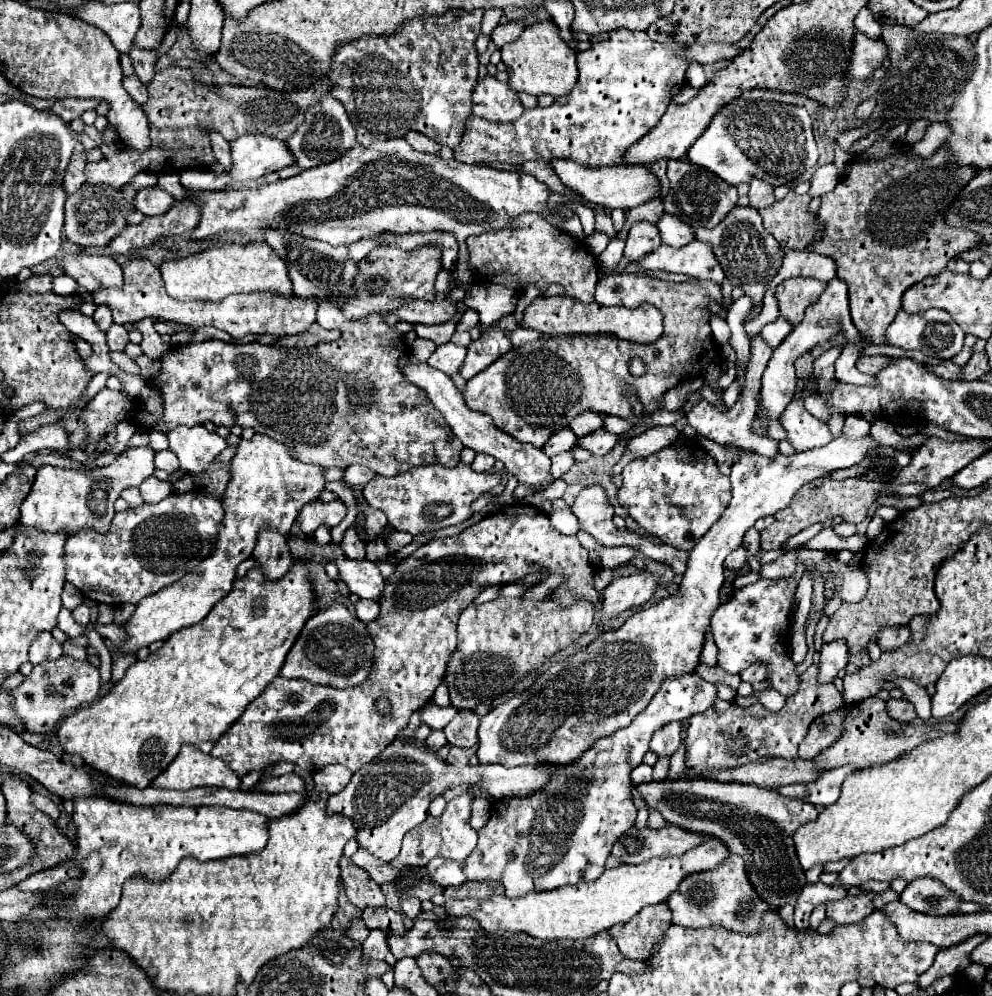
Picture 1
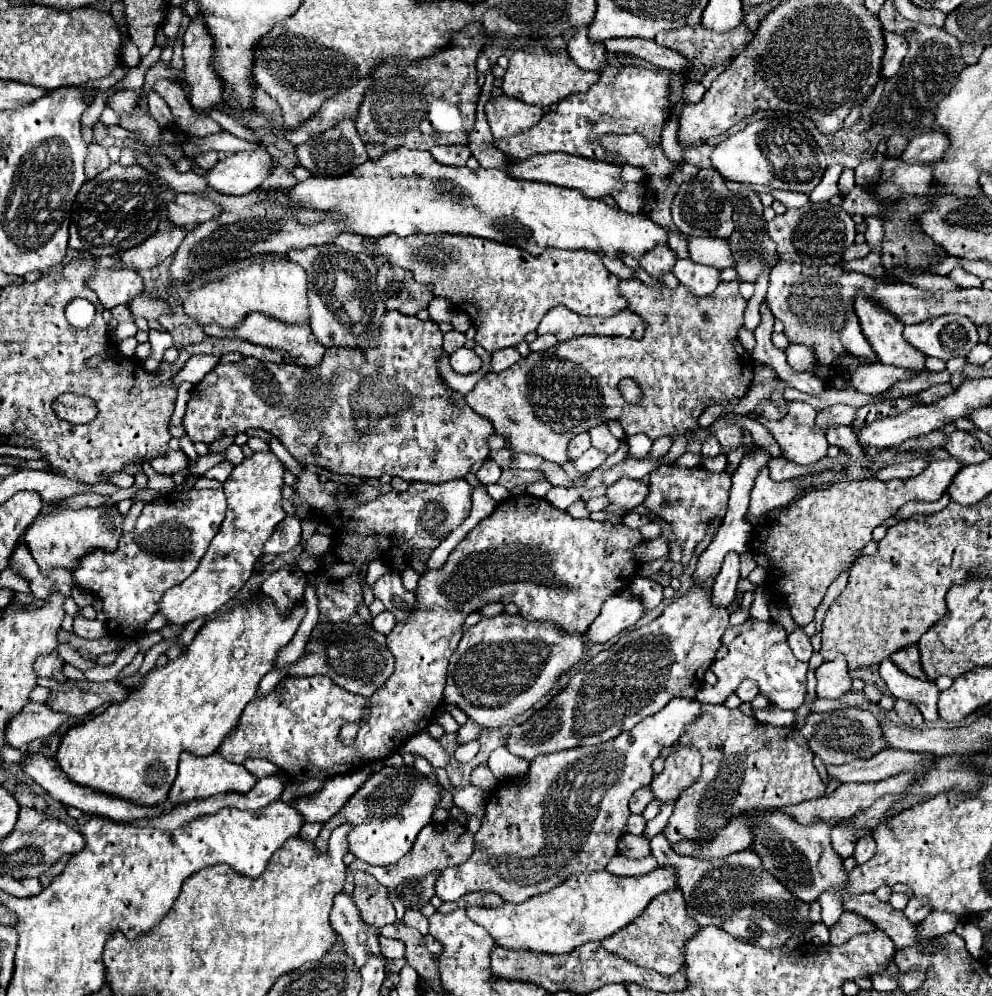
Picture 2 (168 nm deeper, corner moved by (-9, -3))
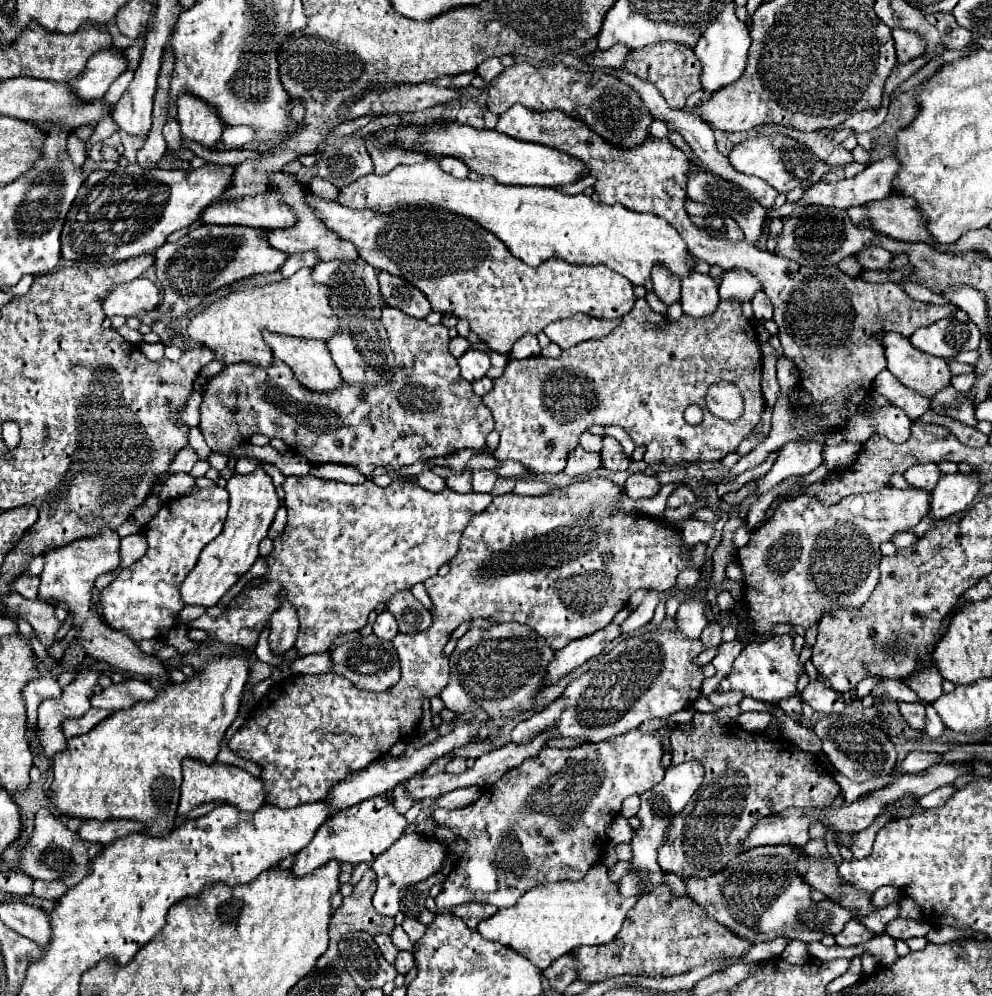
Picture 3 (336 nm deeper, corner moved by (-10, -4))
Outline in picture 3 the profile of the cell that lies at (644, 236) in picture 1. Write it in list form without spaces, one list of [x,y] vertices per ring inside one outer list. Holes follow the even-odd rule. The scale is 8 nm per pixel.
[[[658,264],[656,268],[652,268],[652,282],[654,282],[654,292],[656,296],[666,302],[672,304],[676,300],[680,300],[680,278],[668,268],[664,268],[662,264]]]

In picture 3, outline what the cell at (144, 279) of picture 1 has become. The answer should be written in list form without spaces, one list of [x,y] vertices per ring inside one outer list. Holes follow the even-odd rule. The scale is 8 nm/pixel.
[[[264,330],[262,332],[266,344],[272,348],[272,354],[274,358],[282,360],[284,364],[288,364],[294,372],[294,376],[308,388],[308,390],[314,390],[314,392],[328,392],[328,390],[334,390],[336,386],[340,386],[342,378],[340,378],[340,372],[336,370],[336,364],[332,362],[324,342],[320,340],[308,340],[308,338],[292,338],[292,336],[280,336],[276,332],[270,332],[270,330]]]

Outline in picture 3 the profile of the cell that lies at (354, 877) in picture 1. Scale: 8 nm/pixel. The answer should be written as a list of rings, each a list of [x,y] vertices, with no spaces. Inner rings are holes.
[[[366,870],[362,880],[354,886],[352,894],[344,898],[342,906],[332,914],[330,918],[330,948],[318,958],[318,968],[324,968],[332,964],[332,958],[336,956],[336,948],[340,938],[346,934],[358,930],[368,932],[372,936],[376,934],[390,934],[394,928],[394,918],[382,916],[372,906],[372,894],[376,890],[376,874],[372,870]]]

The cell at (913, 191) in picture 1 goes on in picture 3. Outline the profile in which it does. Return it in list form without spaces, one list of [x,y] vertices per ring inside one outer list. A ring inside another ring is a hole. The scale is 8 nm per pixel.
[[[880,332],[880,344],[888,360],[888,370],[908,388],[934,396],[950,384],[950,370],[942,358],[928,356],[910,344],[908,338],[896,332]]]

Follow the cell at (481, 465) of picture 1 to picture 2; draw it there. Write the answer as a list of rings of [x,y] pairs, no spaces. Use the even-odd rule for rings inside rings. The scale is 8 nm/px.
[[[487,459],[475,475],[477,475],[477,479],[479,479],[481,485],[491,485],[491,483],[497,483],[497,479],[501,475],[501,467],[495,461]]]

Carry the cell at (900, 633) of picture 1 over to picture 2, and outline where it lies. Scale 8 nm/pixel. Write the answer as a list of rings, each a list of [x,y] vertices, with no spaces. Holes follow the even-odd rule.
[[[911,645],[911,647],[907,647],[907,649],[895,651],[895,653],[891,655],[891,661],[893,661],[899,669],[903,669],[903,673],[907,673],[907,675],[911,675],[911,677],[927,679],[927,675],[925,675],[923,669],[921,669],[917,645]]]

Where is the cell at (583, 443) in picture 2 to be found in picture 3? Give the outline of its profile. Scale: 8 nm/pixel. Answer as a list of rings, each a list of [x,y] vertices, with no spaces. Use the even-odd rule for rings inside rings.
[[[584,432],[580,436],[580,446],[584,450],[588,450],[588,452],[600,452],[600,448],[602,448],[602,436],[594,436],[590,432]]]

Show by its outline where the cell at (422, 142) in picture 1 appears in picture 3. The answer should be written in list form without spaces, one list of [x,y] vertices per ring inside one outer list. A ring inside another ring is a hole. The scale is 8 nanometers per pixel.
[[[444,156],[444,158],[440,158],[440,166],[442,166],[448,174],[452,174],[452,176],[456,176],[456,178],[466,178],[466,176],[468,176],[468,166],[464,166],[464,162],[460,162],[460,158]]]

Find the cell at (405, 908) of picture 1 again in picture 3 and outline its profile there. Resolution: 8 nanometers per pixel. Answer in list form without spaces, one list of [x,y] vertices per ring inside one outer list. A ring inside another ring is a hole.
[[[406,918],[402,922],[402,928],[406,930],[406,934],[410,936],[412,942],[418,942],[424,936],[424,930],[426,930],[426,926],[420,920],[416,920],[416,918]]]

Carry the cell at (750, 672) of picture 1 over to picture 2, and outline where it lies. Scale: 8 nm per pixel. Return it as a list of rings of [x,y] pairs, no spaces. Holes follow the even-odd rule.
[[[747,679],[747,681],[743,681],[743,683],[735,689],[735,693],[737,693],[737,697],[741,697],[743,703],[751,703],[753,697],[759,693],[759,689],[757,689],[757,683],[755,683],[755,681]]]

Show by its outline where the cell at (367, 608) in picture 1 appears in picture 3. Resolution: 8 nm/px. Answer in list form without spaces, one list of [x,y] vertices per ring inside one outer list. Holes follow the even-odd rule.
[[[384,610],[384,612],[378,614],[378,618],[374,622],[374,634],[380,640],[392,640],[398,634],[398,624],[396,624],[394,616],[388,610]]]

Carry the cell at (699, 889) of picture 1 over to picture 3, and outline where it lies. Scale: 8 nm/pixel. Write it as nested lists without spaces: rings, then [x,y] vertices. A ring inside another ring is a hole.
[[[790,844],[754,848],[736,856],[728,862],[726,870],[714,872],[708,878],[682,878],[688,898],[718,924],[752,944],[772,942],[776,938],[810,944],[822,940],[824,934],[838,934],[844,924],[852,920],[852,914],[840,910],[834,902],[830,902],[830,912],[820,912],[820,906],[810,898],[808,886],[804,886],[796,870],[792,870],[794,848],[796,846]]]

